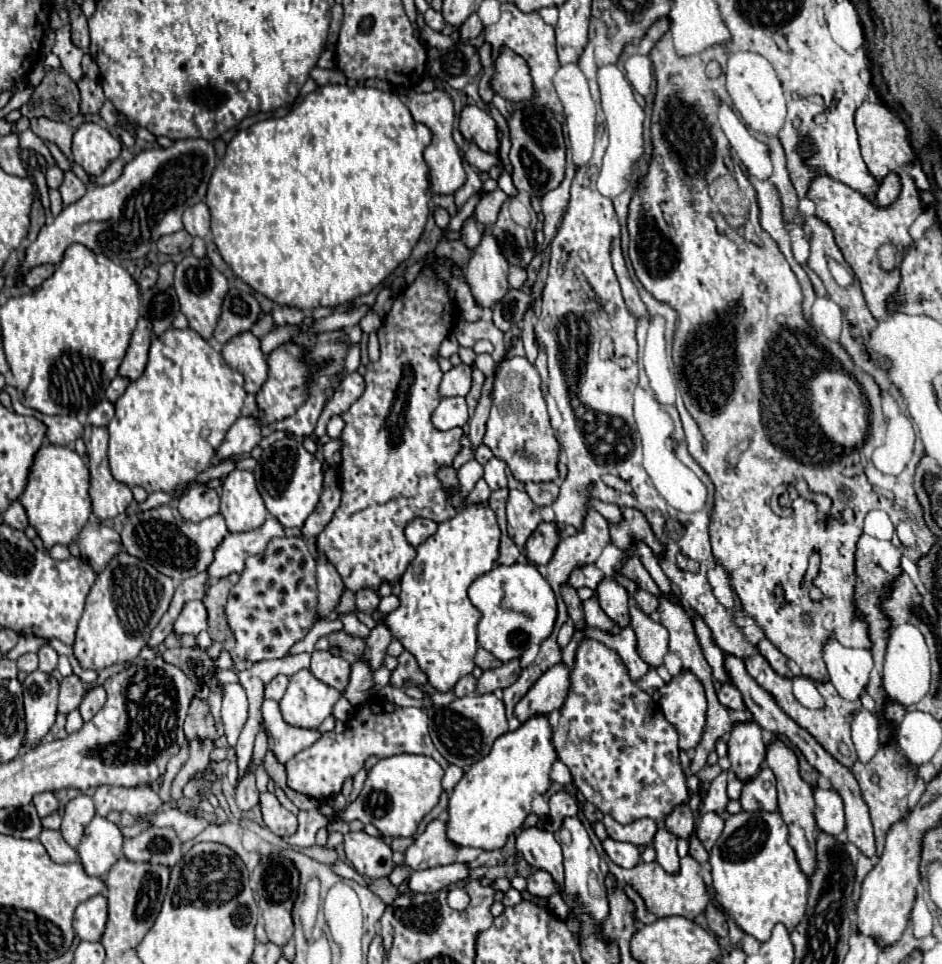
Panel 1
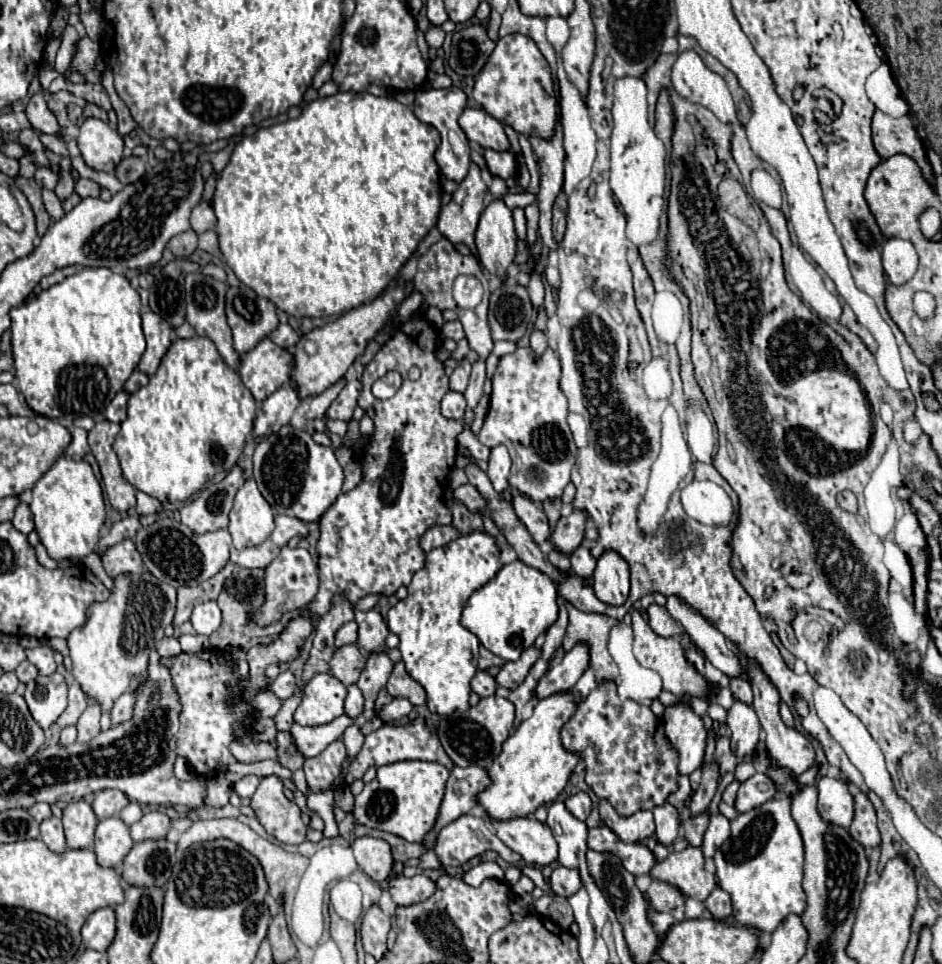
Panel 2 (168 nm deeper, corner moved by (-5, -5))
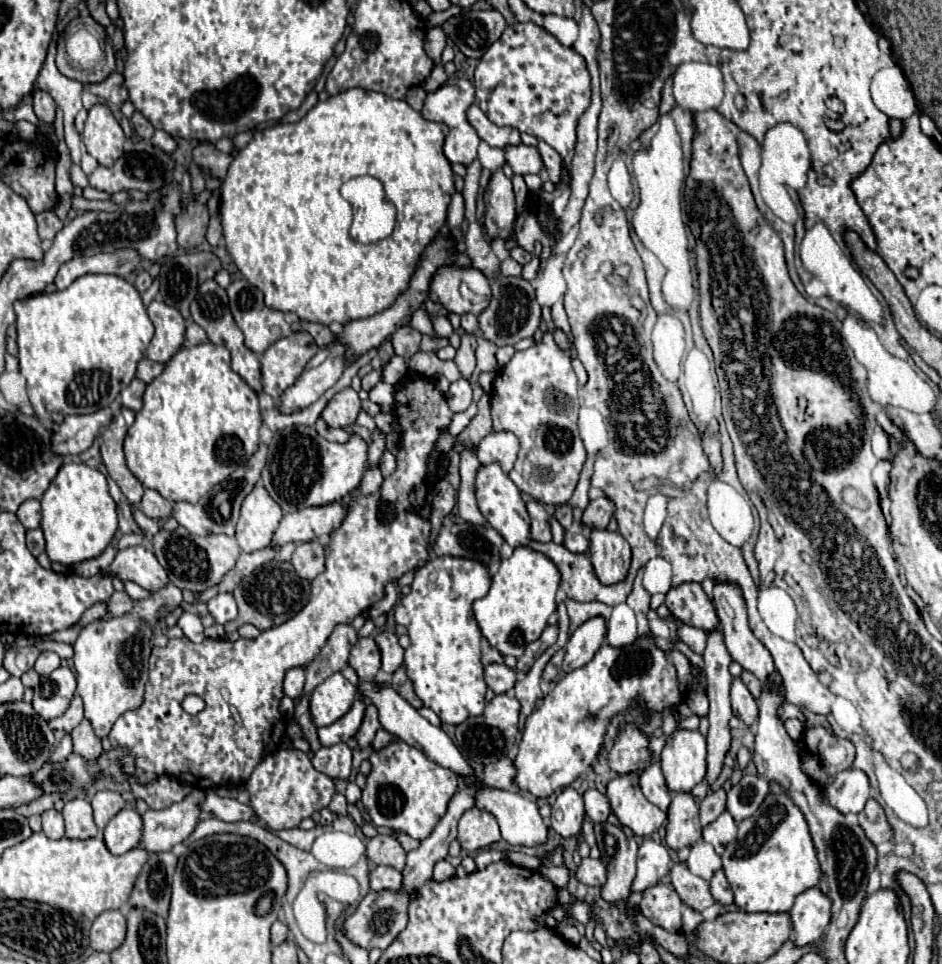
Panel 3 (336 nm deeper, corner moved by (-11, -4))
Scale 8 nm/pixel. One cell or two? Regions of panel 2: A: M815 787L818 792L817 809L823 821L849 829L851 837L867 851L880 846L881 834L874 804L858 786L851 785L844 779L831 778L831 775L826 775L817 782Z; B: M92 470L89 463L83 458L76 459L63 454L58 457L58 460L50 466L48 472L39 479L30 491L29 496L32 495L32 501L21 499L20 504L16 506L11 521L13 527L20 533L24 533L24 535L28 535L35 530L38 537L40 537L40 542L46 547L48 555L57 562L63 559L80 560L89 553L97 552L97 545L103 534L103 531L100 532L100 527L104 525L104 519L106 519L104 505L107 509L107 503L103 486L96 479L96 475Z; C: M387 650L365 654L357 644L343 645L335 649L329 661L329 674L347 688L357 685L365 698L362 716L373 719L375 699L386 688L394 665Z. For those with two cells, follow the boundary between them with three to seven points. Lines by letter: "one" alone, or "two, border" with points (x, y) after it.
A: two, border (849, 784), (848, 788), (853, 802), (853, 814), (849, 828)
B: two, border (28, 501), (28, 508), (35, 529)
C: two, border (366, 655), (364, 666), (355, 684)

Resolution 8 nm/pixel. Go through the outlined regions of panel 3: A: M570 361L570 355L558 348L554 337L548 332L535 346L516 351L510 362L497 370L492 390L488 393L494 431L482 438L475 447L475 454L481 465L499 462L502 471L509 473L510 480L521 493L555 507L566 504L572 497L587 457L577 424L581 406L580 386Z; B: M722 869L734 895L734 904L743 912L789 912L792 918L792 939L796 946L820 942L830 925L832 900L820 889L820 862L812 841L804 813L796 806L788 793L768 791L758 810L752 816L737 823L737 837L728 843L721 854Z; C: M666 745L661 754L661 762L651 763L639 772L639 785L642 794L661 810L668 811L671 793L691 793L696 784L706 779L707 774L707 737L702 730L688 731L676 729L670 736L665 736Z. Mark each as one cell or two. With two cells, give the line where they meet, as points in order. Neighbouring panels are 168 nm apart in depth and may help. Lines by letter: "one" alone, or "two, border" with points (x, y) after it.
A: two, border (494, 430), (511, 431), (519, 442), (518, 453), (509, 472)
B: two, border (818, 885), (811, 885), (804, 889), (794, 899), (789, 911)
C: two, border (660, 762), (664, 786), (670, 793)

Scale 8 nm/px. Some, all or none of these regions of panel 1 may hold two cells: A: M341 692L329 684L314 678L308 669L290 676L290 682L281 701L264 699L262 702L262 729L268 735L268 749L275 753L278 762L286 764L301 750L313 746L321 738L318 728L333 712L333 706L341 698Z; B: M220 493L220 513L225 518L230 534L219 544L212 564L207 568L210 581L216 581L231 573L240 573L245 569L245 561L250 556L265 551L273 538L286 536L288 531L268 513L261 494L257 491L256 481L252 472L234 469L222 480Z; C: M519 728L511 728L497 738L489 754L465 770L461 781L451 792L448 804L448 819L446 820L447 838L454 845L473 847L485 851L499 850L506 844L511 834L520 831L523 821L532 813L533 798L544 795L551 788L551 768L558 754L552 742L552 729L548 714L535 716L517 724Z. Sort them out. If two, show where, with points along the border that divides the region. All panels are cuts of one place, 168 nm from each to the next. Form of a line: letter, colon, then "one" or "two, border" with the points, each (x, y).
A: two, border (280, 701), (280, 713), (286, 721), (300, 727), (317, 729)
B: two, border (268, 513), (260, 526), (230, 533)
C: one

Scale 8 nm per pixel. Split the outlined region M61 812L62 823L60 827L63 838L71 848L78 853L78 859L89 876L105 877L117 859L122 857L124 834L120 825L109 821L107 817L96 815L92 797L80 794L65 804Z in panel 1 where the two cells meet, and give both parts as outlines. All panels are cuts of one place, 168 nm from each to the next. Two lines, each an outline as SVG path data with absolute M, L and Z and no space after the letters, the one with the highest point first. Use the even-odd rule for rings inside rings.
M80 794L65 804L61 812L62 823L60 827L63 838L71 848L78 851L79 843L83 838L87 825L96 816L92 797Z
M94 816L78 847L78 859L89 876L105 877L122 857L124 834L120 825L104 816Z

